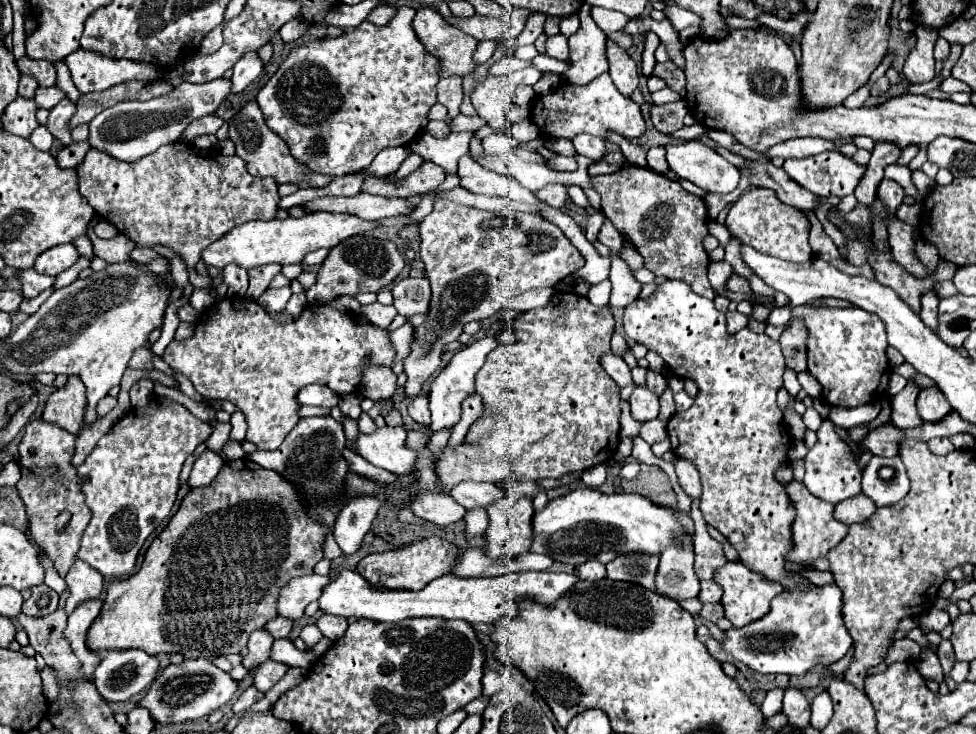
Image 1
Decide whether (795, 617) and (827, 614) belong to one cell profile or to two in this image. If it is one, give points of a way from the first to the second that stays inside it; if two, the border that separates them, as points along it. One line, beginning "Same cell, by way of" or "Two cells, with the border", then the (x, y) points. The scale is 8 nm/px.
Same cell, by way of (827, 609)

